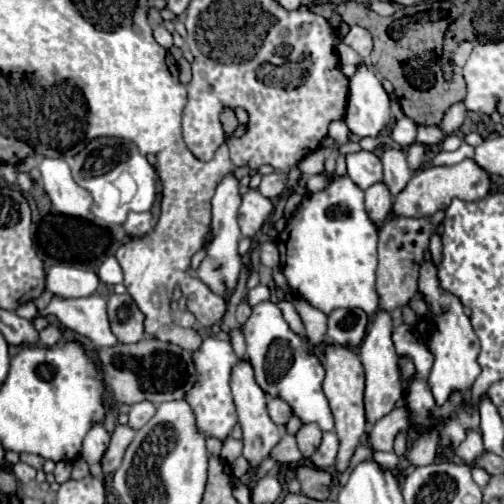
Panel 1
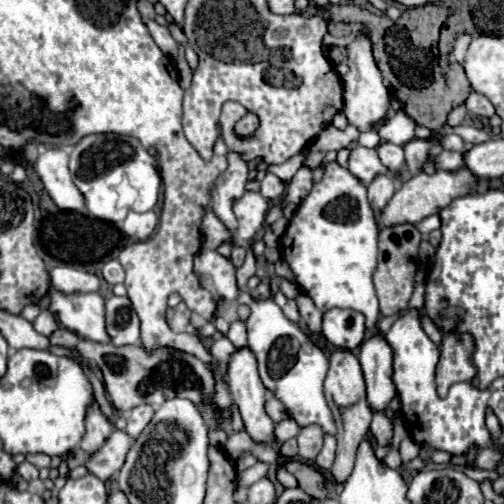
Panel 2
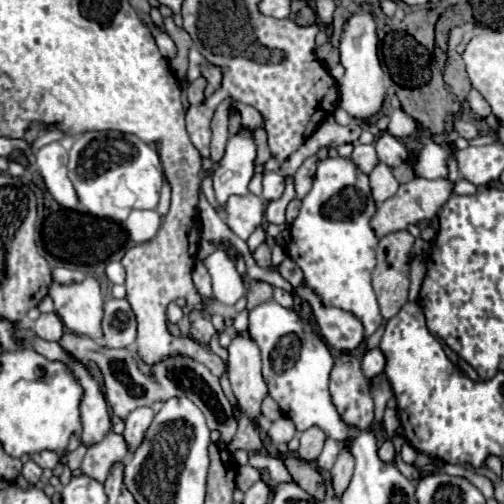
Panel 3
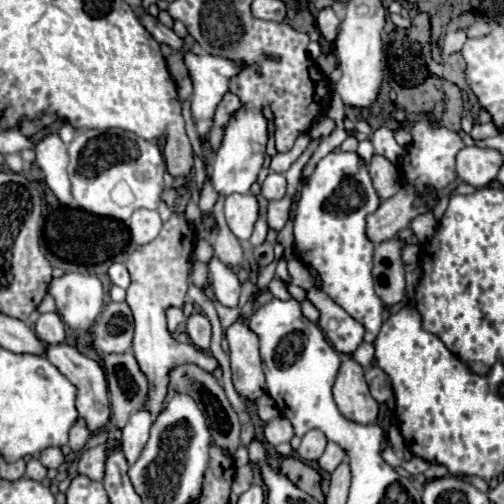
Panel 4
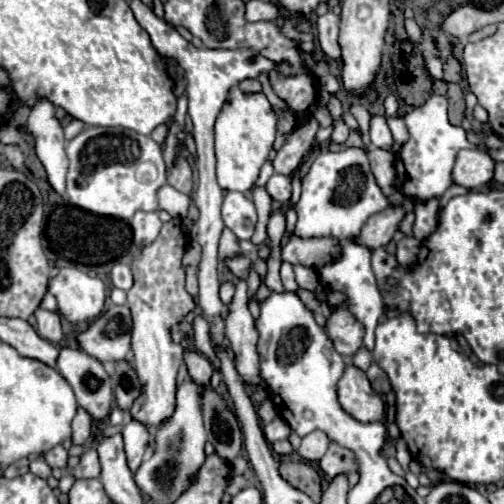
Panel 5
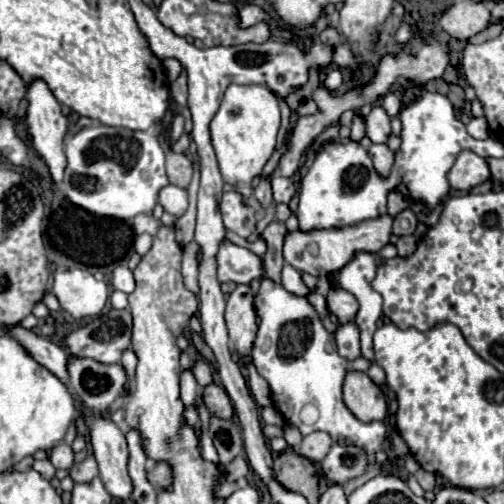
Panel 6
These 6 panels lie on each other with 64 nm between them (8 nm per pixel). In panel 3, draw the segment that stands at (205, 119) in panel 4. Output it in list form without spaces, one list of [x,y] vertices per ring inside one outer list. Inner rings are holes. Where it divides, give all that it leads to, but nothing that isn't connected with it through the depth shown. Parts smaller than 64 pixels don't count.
[[[202,62],[200,66],[200,76],[206,80],[204,86],[204,96],[212,96],[220,86],[222,86],[222,78],[224,78],[224,68],[210,64],[210,62]]]

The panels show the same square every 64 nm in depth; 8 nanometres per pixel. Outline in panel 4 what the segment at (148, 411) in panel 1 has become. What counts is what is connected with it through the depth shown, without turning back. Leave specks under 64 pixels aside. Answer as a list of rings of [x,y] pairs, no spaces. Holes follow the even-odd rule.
[[[138,410],[130,416],[128,424],[124,426],[124,430],[122,430],[122,452],[128,460],[128,464],[134,464],[140,458],[140,454],[148,442],[152,422],[154,422],[154,416],[150,412]]]

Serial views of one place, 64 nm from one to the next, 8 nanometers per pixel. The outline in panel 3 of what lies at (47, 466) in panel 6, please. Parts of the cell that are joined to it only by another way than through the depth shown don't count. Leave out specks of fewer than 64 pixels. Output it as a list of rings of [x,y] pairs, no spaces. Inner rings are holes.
[[[28,460],[28,462],[24,464],[22,476],[24,476],[30,484],[36,484],[36,482],[40,482],[40,478],[42,478],[42,468],[40,468],[34,460]]]

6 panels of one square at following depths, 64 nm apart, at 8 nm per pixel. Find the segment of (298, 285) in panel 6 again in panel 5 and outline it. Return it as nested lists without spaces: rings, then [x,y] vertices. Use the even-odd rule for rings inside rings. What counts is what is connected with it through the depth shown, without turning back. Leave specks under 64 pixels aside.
[[[282,262],[280,274],[282,274],[282,284],[284,284],[284,288],[296,292],[296,290],[298,290],[298,284],[296,284],[296,278],[294,278],[294,268],[292,268],[292,264]]]

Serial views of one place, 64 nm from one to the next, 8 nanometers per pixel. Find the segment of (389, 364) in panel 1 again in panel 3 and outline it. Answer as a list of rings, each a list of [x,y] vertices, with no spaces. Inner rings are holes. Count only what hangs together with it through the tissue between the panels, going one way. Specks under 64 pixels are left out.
[[[378,348],[366,352],[362,356],[362,370],[364,370],[366,378],[374,378],[376,374],[380,374],[384,370],[384,354]]]

